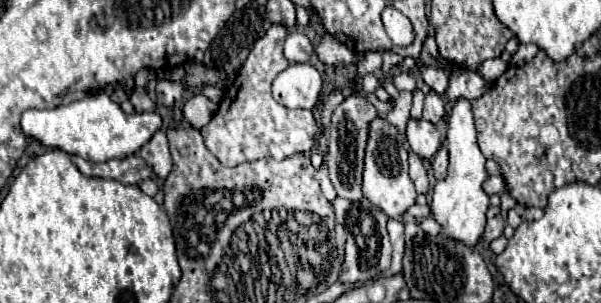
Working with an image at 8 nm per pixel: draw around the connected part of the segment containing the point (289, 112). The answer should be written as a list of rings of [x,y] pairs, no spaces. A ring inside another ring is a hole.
[[[271,25],[267,29],[239,71],[237,91],[223,95],[217,113],[201,129],[207,149],[227,167],[235,167],[245,161],[257,161],[261,157],[273,157],[281,161],[293,153],[309,153],[317,145],[319,125],[313,113],[305,109],[287,109],[271,95],[273,79],[291,65],[283,55],[285,37],[287,29],[283,25]]]

